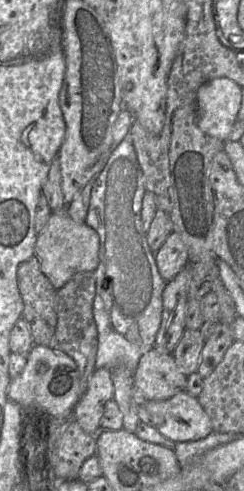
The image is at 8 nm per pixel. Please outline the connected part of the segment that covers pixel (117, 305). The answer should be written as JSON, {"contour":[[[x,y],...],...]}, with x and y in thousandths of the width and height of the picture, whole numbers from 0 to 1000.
{"contour":[[[533,279],[508,281],[459,308],[447,324],[389,363],[348,454],[406,479],[406,538],[385,552],[393,599],[381,644],[402,674],[402,713],[389,749],[463,752],[516,745],[553,756],[574,729],[631,709],[643,676],[664,652],[664,597],[680,572],[656,562],[631,515],[615,509],[598,475],[582,464],[582,407],[598,391],[590,360]]]}

